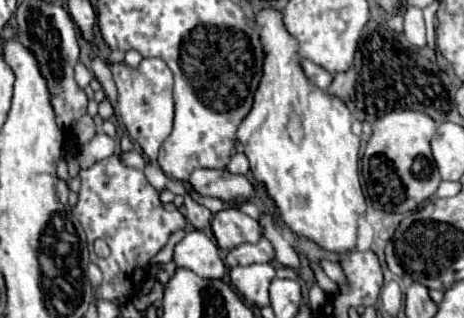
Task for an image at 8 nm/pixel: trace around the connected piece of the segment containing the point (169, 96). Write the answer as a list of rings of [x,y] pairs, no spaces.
[[[143,59],[137,67],[129,67],[125,61],[107,63],[119,89],[117,115],[121,117],[129,137],[139,143],[143,153],[155,161],[161,143],[171,133],[171,113],[173,113],[173,75],[171,69],[161,59]]]

